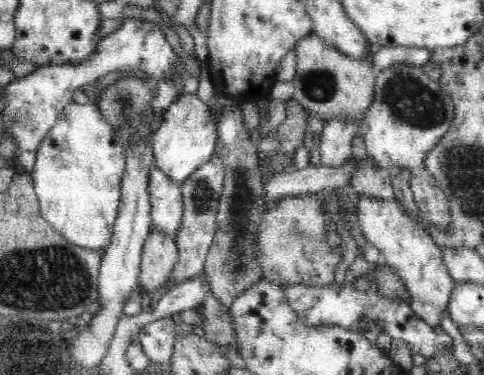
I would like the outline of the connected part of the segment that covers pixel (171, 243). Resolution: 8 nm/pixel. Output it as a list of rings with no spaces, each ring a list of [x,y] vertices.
[[[153,229],[143,245],[140,264],[141,288],[148,294],[157,296],[171,278],[177,260],[175,238]]]

